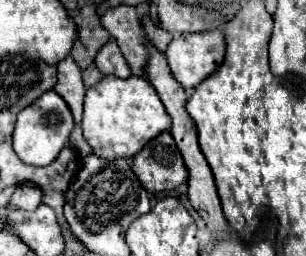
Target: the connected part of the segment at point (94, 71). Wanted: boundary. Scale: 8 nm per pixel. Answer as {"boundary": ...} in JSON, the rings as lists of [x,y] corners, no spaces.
{"boundary":[[[90,64],[90,66],[82,72],[82,80],[84,80],[84,86],[90,88],[90,86],[94,86],[98,80],[102,80],[102,74],[98,72],[98,68],[96,68],[94,64]]]}

